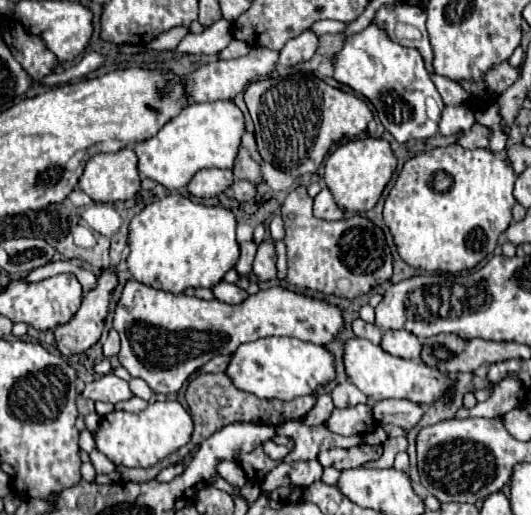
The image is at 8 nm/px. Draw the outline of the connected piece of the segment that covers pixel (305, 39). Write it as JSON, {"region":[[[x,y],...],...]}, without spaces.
{"region":[[[304,30],[300,36],[286,42],[286,46],[280,50],[278,64],[280,66],[296,66],[300,62],[306,62],[316,52],[316,36],[310,30]]]}

